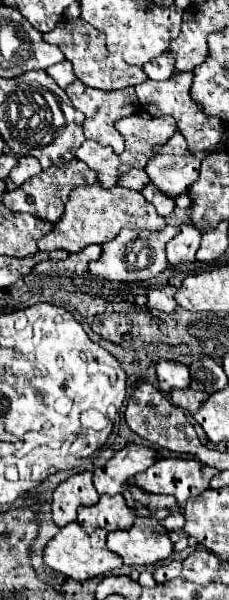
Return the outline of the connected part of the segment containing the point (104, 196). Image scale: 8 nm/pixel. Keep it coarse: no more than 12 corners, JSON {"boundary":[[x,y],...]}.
{"boundary":[[78,186],[38,250],[80,252],[162,230],[142,192]]}

